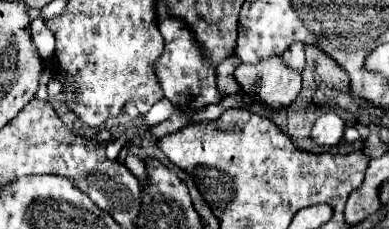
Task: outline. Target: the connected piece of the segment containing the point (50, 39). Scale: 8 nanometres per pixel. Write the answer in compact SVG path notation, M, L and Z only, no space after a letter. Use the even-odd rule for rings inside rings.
M42 17L32 21L32 37L34 37L34 45L40 49L40 56L43 60L54 55L55 37L44 25Z

